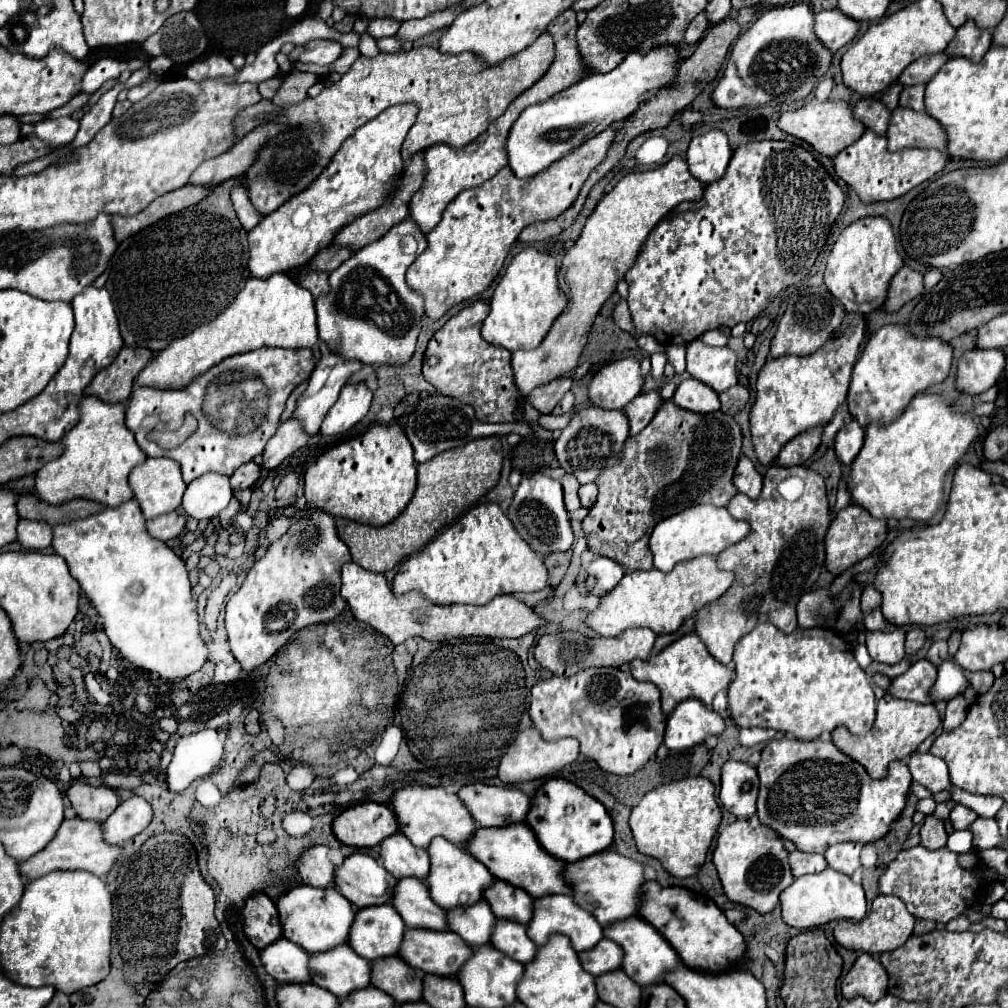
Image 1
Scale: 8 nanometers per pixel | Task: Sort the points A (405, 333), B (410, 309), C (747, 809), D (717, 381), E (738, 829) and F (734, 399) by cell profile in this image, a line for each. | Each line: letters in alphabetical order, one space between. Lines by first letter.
A B
C
D
E
F

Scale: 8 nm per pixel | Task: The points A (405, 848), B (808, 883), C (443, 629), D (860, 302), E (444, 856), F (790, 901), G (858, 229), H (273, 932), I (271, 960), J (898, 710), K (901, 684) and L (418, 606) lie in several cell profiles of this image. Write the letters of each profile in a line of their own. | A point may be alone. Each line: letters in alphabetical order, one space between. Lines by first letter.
A
B F
C L
D G
E
H
I
J
K

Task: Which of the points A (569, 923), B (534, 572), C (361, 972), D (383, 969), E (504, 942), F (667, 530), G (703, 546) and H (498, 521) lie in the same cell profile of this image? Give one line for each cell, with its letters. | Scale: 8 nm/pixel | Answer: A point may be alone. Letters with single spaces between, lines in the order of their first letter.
A
B H
C
D
E
F G

